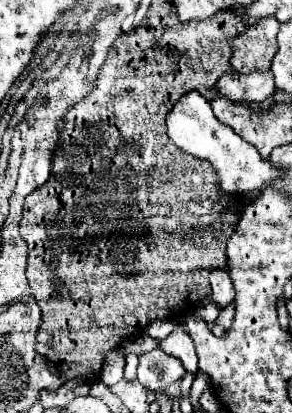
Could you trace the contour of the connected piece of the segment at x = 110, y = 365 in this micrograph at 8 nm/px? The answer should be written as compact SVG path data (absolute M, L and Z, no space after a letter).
M121 347L115 348L109 352L105 358L102 366L102 373L100 373L100 381L105 385L115 385L124 377L124 367L126 361Z

